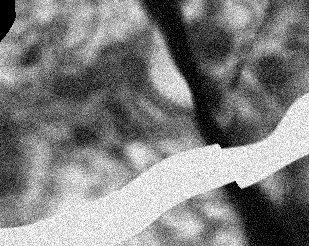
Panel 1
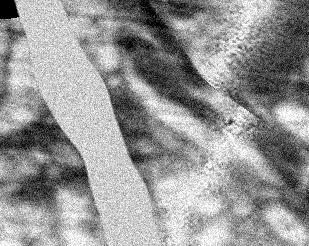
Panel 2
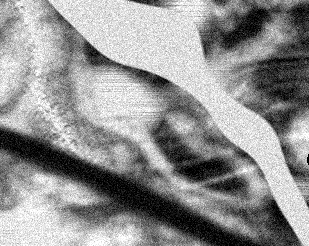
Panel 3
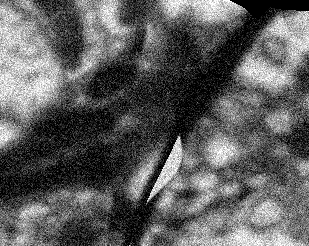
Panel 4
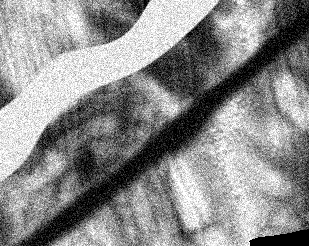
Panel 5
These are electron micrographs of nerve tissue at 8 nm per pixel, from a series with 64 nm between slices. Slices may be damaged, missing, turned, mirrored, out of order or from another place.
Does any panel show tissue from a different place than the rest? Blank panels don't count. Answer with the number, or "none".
none

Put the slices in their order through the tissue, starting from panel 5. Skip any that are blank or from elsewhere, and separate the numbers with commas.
5, 2, 3, 1, 4

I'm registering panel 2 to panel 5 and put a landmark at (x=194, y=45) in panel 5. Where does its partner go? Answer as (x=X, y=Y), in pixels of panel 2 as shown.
(x=179, y=62)

